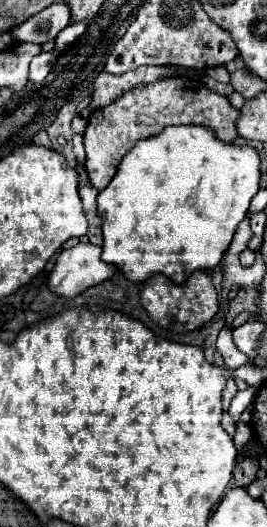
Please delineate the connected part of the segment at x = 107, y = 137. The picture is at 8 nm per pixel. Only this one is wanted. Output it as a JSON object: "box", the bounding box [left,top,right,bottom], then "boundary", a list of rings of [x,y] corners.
{"box":[83,77,239,191],"boundary":[[[171,77],[161,79],[153,85],[141,85],[129,95],[123,95],[115,103],[97,109],[89,117],[89,127],[83,135],[83,145],[87,153],[85,171],[89,175],[91,185],[97,191],[103,191],[107,183],[113,179],[117,165],[125,157],[125,153],[141,139],[159,135],[169,125],[203,125],[211,129],[217,139],[223,143],[233,143],[237,139],[235,121],[239,119],[239,111],[231,107],[227,97],[217,95],[213,91],[207,91],[199,83],[191,87],[191,81],[185,77]]]}

